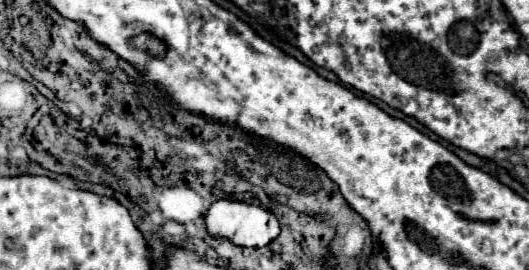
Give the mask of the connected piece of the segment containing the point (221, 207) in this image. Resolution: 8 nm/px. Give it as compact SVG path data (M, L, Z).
M217 200L205 214L211 236L229 238L237 246L267 246L279 236L277 218L253 204Z

